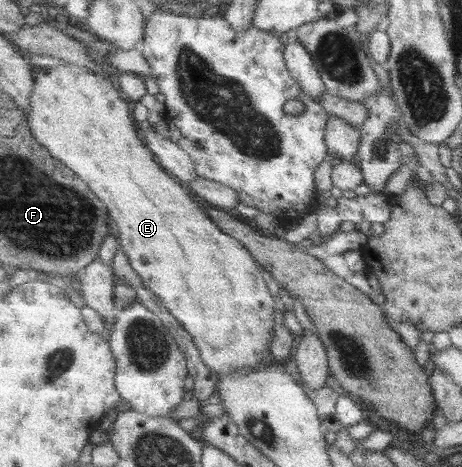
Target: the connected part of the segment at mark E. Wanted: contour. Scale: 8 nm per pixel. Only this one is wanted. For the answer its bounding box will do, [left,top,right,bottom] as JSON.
[28,64,277,372]

